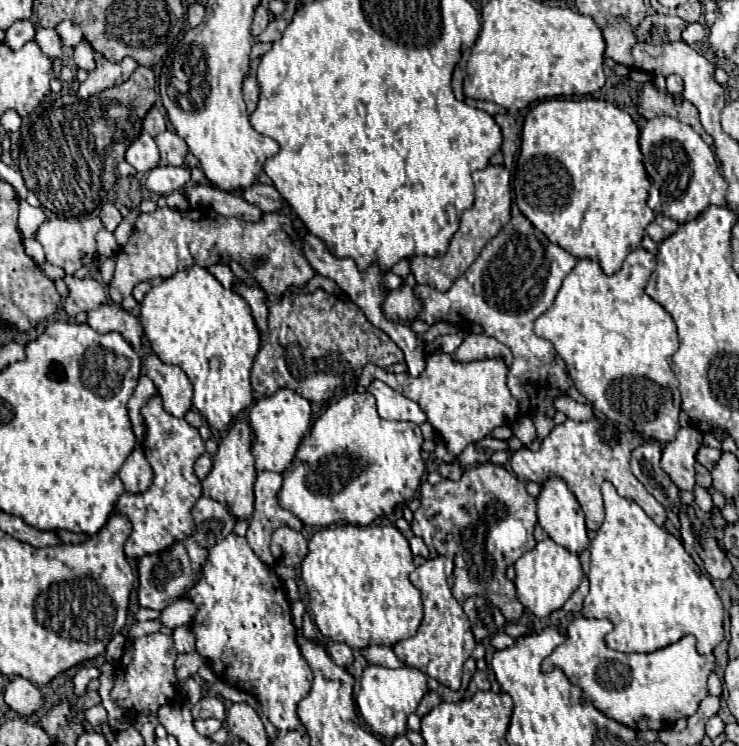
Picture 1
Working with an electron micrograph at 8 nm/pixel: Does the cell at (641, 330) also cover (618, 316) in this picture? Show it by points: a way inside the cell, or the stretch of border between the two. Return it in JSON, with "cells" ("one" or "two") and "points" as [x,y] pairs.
{"cells":"one","points":[[626,333]]}

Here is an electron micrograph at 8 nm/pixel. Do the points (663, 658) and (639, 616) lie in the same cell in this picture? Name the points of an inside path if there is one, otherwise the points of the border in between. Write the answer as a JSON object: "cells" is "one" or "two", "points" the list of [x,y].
{"cells":"two","points":[[613,649],[622,653],[651,653],[672,643],[677,643],[686,635],[693,635],[697,641],[698,653],[703,655]]}

